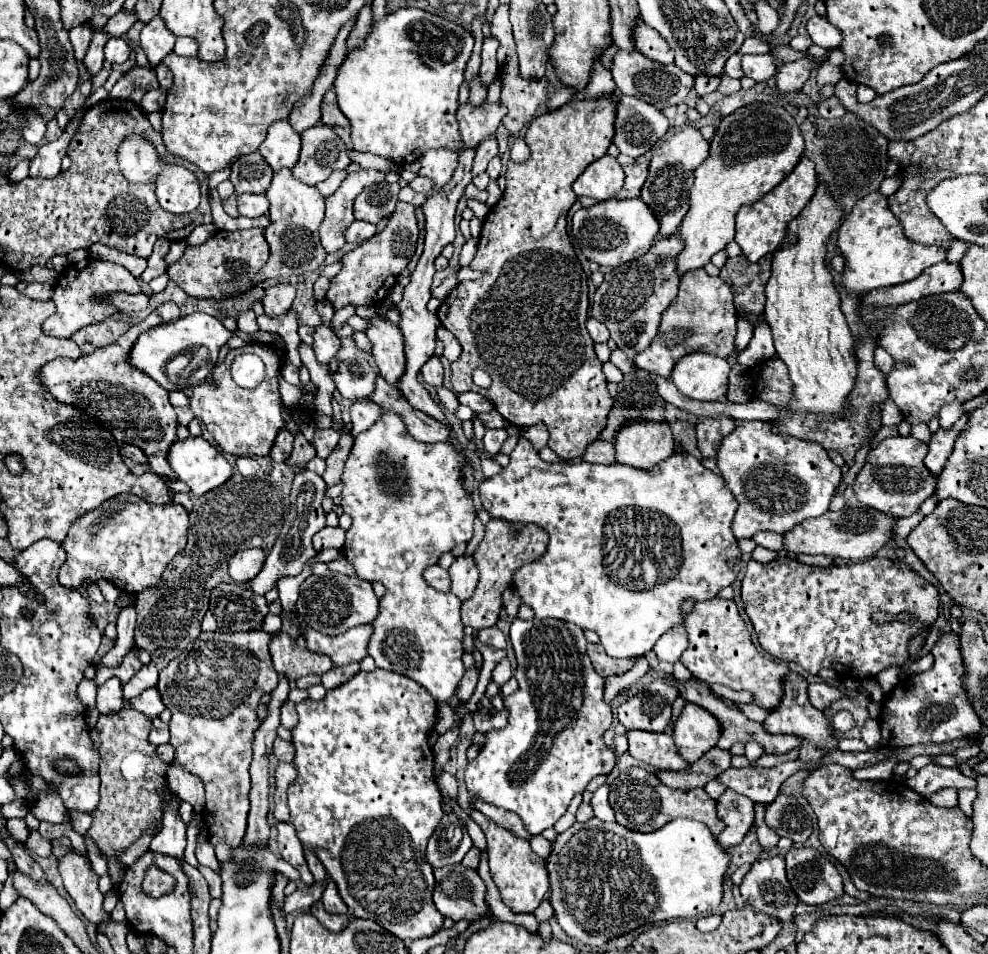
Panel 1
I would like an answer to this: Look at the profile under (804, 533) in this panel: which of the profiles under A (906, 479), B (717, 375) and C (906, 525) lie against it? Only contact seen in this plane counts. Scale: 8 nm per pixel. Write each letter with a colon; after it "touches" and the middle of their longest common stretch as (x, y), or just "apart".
A: touches (880, 511)
B: apart
C: touches (893, 529)

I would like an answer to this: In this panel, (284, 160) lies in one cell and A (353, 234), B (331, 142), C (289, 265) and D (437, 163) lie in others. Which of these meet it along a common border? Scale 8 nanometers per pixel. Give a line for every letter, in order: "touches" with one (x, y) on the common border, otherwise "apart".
A: apart
B: touches (300, 150)
C: touches (282, 169)
D: apart

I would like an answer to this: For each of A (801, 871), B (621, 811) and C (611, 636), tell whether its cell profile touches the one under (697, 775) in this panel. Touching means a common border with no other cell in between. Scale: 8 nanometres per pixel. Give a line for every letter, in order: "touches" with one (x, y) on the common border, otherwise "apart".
A: apart
B: touches (675, 788)
C: apart

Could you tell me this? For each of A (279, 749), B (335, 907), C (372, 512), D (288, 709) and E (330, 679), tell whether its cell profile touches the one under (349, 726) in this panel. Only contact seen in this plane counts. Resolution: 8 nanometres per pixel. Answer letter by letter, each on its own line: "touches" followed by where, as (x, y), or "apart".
A: touches (294, 751)
B: touches (339, 896)
C: touches (411, 679)
D: touches (297, 715)
E: touches (344, 681)

